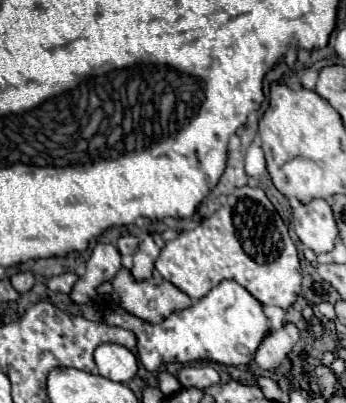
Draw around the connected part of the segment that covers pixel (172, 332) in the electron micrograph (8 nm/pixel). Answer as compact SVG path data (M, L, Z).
M223 280L189 308L175 310L161 324L149 324L117 306L99 306L97 310L107 326L119 326L135 332L139 362L149 372L155 372L159 362L187 364L195 360L213 360L229 366L249 364L263 340L263 334L271 330L271 322L263 314L263 306L235 280Z

